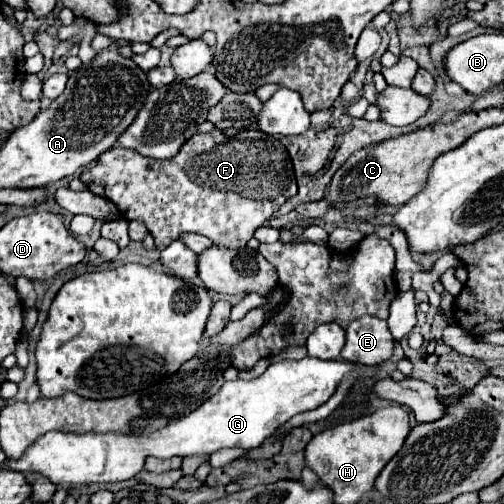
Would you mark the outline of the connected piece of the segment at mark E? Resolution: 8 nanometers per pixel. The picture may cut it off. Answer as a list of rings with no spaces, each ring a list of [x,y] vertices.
[[[361,317],[359,321],[349,323],[347,343],[341,357],[351,363],[379,365],[393,355],[393,347],[395,339],[387,327],[387,321],[377,317]]]

